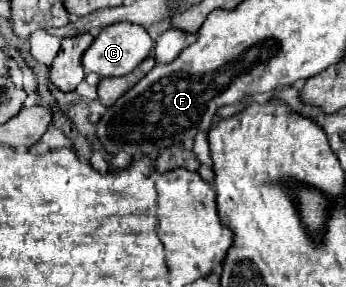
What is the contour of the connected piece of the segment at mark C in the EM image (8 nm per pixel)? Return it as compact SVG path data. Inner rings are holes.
M118 22L116 26L106 26L92 46L84 52L82 64L86 72L96 72L100 78L110 78L110 76L124 76L130 74L140 62L144 62L150 52L152 52L152 38L148 36L146 28L140 24L132 22Z

